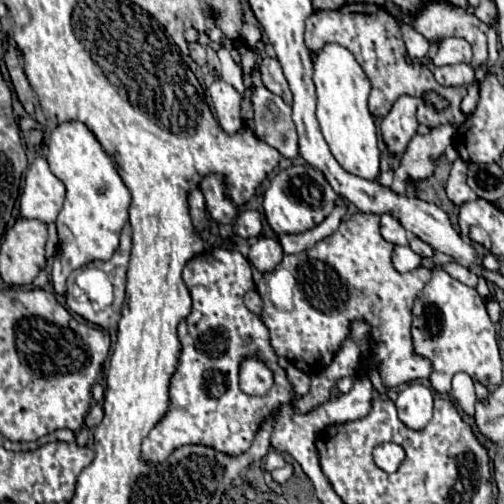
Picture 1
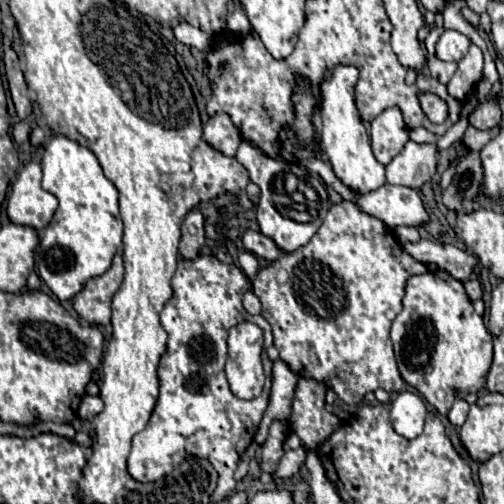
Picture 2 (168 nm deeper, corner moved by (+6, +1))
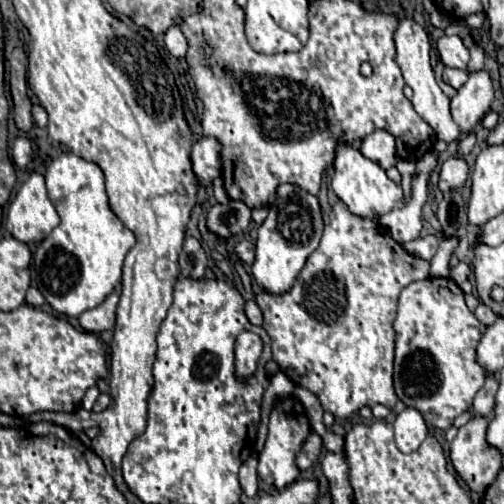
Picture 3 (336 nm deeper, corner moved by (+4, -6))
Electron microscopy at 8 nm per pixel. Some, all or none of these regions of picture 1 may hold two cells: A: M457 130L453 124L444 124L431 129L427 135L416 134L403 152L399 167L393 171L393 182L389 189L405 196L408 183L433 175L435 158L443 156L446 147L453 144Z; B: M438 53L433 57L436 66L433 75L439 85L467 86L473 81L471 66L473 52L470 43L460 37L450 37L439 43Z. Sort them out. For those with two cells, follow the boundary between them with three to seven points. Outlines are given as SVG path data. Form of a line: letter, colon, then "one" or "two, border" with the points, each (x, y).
A: one
B: two, border (470, 64), (458, 62), (436, 66)

